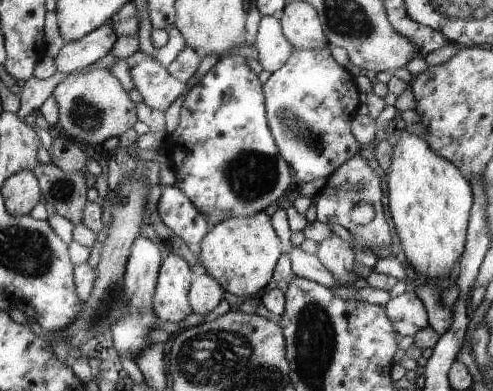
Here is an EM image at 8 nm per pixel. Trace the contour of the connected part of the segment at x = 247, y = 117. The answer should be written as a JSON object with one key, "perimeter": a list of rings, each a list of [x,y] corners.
{"perimeter":[[[223,57],[219,59],[207,74],[201,77],[201,80],[189,89],[184,101],[181,103],[180,121],[177,128],[167,134],[166,142],[171,147],[171,153],[174,155],[171,161],[171,166],[176,172],[176,183],[179,190],[189,198],[189,200],[198,208],[198,211],[205,217],[205,220],[214,227],[217,223],[222,223],[224,220],[231,217],[250,217],[258,212],[265,211],[267,206],[271,206],[273,202],[278,202],[279,198],[287,192],[289,184],[291,184],[291,171],[290,165],[286,163],[286,159],[281,156],[278,151],[277,142],[271,134],[268,120],[266,117],[266,108],[264,103],[264,94],[261,92],[261,82],[257,78],[255,72],[251,72],[251,68],[247,66],[245,58],[231,58]]]}

